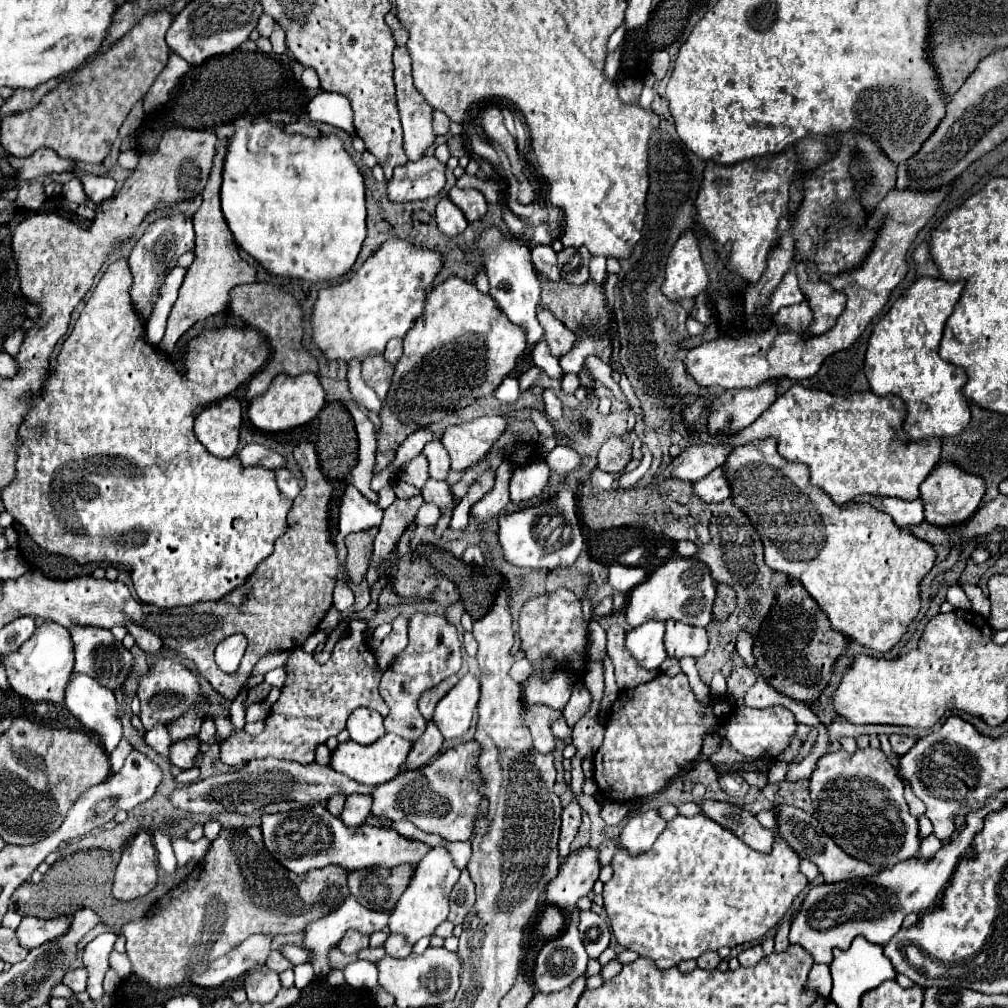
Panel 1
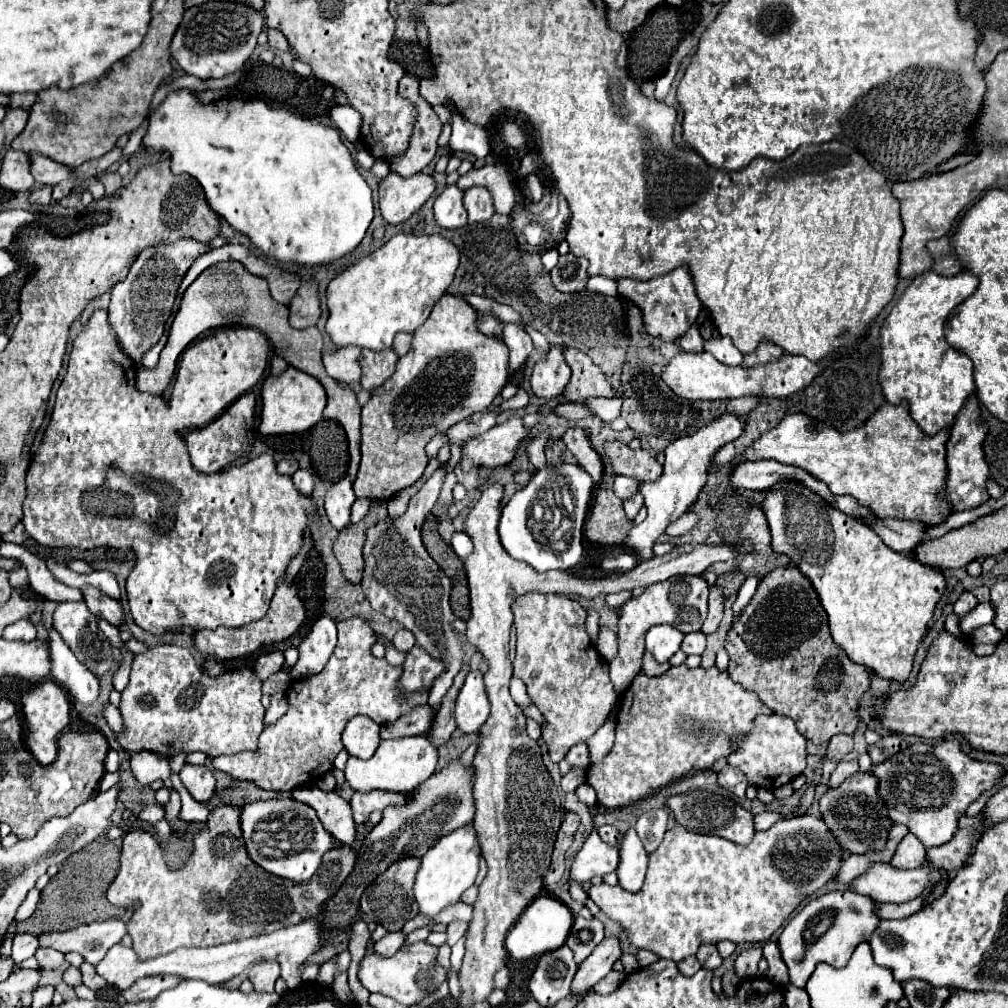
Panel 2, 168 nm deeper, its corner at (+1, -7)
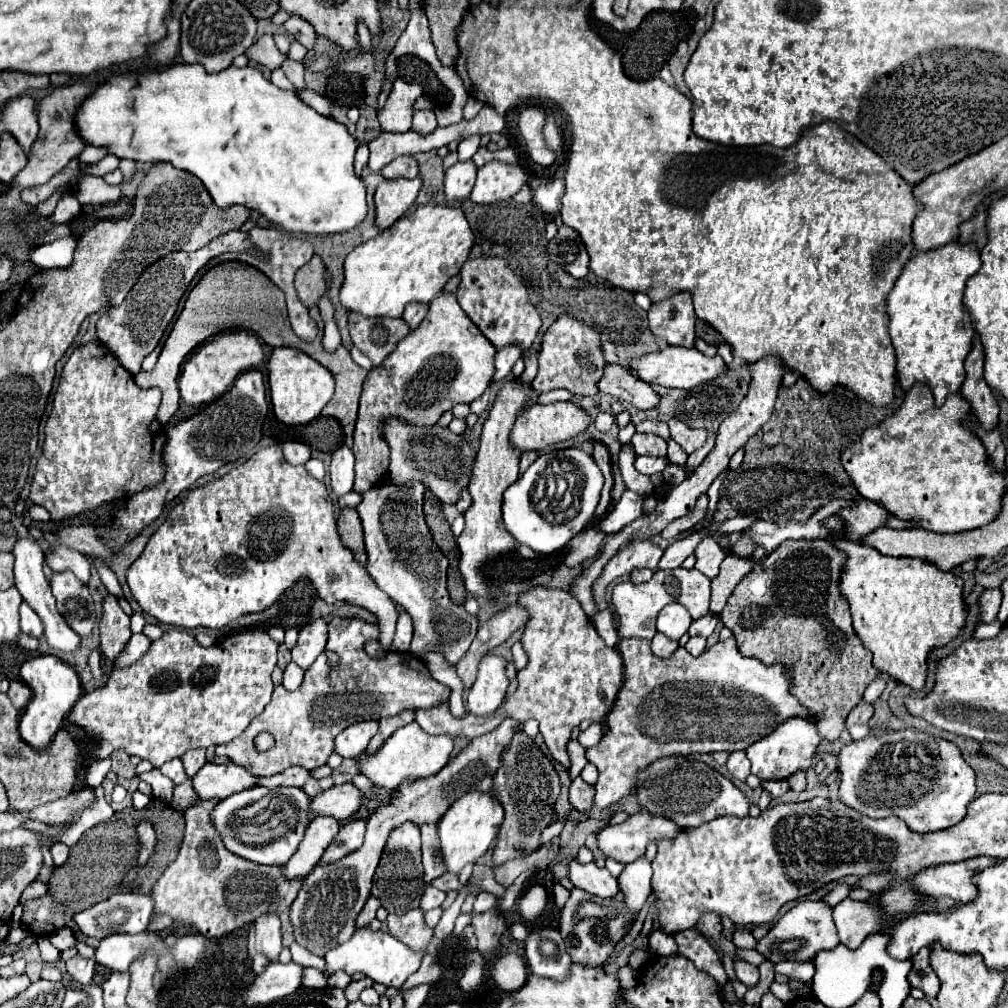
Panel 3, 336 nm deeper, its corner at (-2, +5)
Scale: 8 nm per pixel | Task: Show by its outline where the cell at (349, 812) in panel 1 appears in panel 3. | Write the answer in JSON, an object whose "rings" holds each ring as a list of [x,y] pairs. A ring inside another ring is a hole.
{"rings":[[[321,816],[307,826],[307,834],[299,844],[299,850],[291,856],[291,862],[285,864],[285,878],[305,878],[321,860],[327,846],[333,842],[339,830],[339,822],[331,816]]]}

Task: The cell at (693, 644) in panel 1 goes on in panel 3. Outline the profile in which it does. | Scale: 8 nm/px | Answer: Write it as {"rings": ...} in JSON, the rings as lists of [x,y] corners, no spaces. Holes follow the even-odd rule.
{"rings":[[[707,614],[707,616],[699,618],[699,620],[693,620],[691,626],[689,626],[689,636],[703,636],[703,638],[707,638],[707,636],[713,634],[717,622],[719,622],[717,614]]]}

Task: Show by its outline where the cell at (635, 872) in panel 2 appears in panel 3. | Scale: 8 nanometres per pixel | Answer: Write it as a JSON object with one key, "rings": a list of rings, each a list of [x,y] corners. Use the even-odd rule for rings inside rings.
{"rings":[[[643,856],[637,862],[625,866],[619,876],[619,888],[625,894],[625,904],[633,910],[641,910],[651,892],[651,862]]]}

